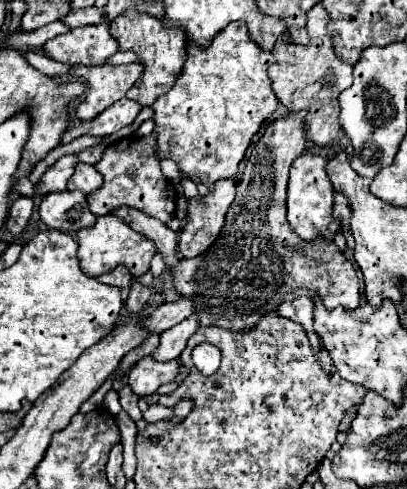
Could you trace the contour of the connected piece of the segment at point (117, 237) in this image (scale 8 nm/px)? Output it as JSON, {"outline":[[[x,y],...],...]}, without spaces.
{"outline":[[[111,213],[97,217],[97,223],[93,227],[81,229],[77,233],[77,237],[79,237],[77,257],[81,261],[83,271],[91,277],[97,277],[99,273],[109,271],[111,267],[117,267],[117,265],[125,265],[125,267],[129,267],[129,271],[135,277],[141,277],[143,273],[149,271],[149,263],[151,263],[153,255],[157,253],[157,247],[155,247],[153,239],[147,239],[145,235],[139,235],[123,219],[119,219]]]}

